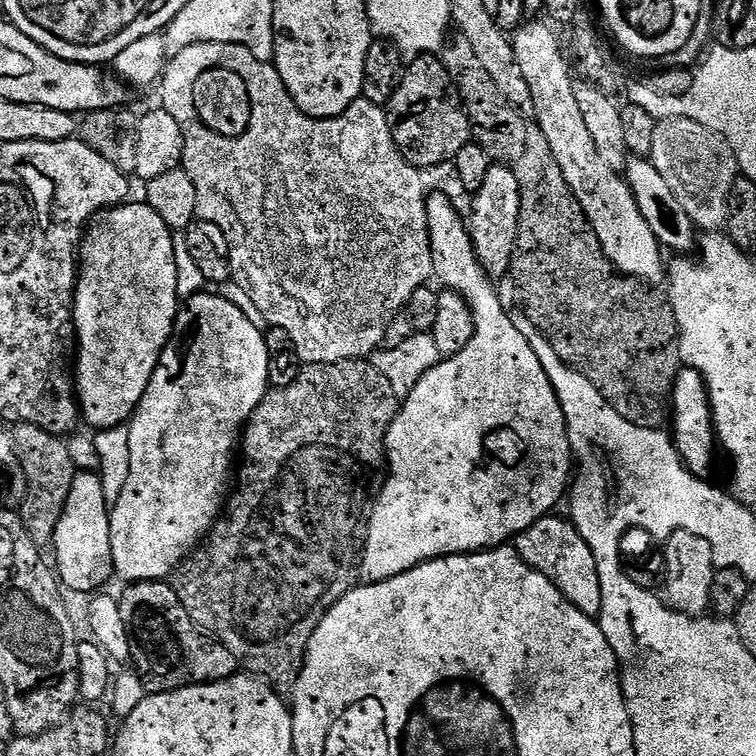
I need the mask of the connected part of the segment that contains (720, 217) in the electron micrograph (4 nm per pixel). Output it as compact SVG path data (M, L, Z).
M685 116L657 120L650 159L666 182L674 186L678 202L686 206L686 214L690 214L697 229L720 230L727 225L730 194L741 170L726 137L710 130L710 126L702 126L702 122L694 122Z

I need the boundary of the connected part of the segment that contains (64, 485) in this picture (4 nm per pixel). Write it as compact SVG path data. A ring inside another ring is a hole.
M18 424L10 433L28 483L28 496L19 505L18 511L24 518L24 525L32 541L41 546L51 545L52 535L56 533L56 527L64 513L66 498L70 494L70 486L78 471L77 466L65 441L38 424Z

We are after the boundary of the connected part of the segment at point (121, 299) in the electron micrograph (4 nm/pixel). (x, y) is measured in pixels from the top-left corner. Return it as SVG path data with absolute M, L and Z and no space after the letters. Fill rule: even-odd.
M125 202L117 204L115 208L106 208L103 212L96 213L87 225L86 231L80 242L78 253L78 275L76 278L76 300L72 304L72 322L76 325L75 343L80 348L80 357L74 360L74 383L76 395L78 397L78 407L83 419L89 420L93 424L93 429L103 430L106 428L118 428L127 425L131 421L132 415L136 413L136 407L140 404L140 399L146 394L146 386L158 366L160 356L164 353L164 348L172 338L172 330L176 326L176 314L178 311L178 274L176 273L176 240L173 229L166 226L166 222L161 216L146 202L132 204Z

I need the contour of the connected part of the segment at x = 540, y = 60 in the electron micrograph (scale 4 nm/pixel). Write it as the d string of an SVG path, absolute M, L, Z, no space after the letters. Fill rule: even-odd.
M528 22L515 33L512 45L518 66L522 66L522 78L526 78L526 86L530 86L530 108L534 119L542 134L546 134L546 142L550 142L550 150L554 150L554 158L558 158L558 166L562 166L562 174L574 198L578 198L594 234L598 234L606 258L627 276L637 276L639 280L649 282L663 281L666 260L664 264L665 253L660 239L643 217L643 210L625 177L612 168L594 144L594 138L582 120L582 110L578 110L578 98L574 98L577 85L572 81L559 38L546 25Z

